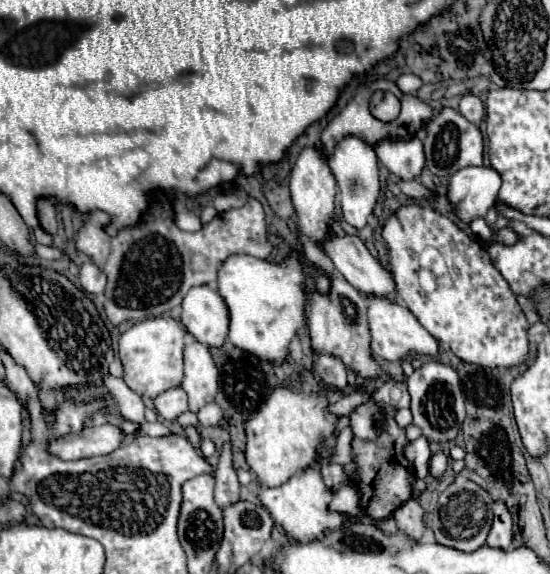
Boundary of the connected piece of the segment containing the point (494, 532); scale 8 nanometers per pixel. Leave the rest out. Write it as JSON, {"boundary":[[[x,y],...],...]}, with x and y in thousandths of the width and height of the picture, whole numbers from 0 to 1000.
{"boundary":[[[898,875],[898,913],[884,948],[898,955],[916,955],[916,958],[931,955],[931,899],[920,878],[913,875]]]}

